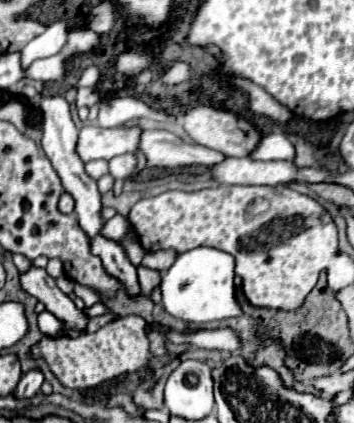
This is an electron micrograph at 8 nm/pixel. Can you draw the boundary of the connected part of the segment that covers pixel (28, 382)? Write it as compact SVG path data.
M31 369L29 373L25 373L17 385L17 397L21 399L27 399L27 397L33 397L35 393L39 393L39 387L41 383L45 381L41 369Z

